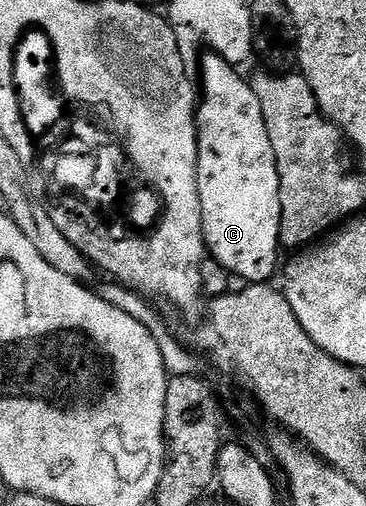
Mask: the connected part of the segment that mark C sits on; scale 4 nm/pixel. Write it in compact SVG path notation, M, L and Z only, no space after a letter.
M214 54L202 57L201 69L203 68L203 88L201 84L201 99L197 104L197 115L195 117L195 131L199 134L199 165L197 166L197 186L201 198L201 218L203 219L203 243L209 256L220 263L227 272L241 274L247 278L250 284L265 284L272 278L271 275L280 267L279 252L279 227L281 226L281 198L279 197L279 175L277 174L277 162L273 158L273 142L269 142L269 130L265 130L265 118L261 114L261 102L253 91L250 83L245 79L238 67L230 64Z

